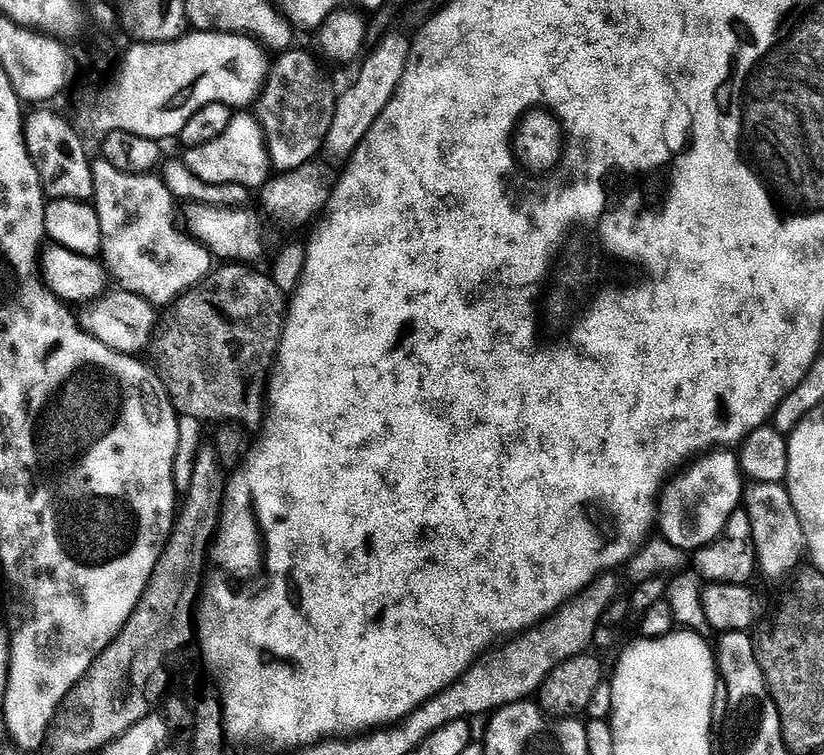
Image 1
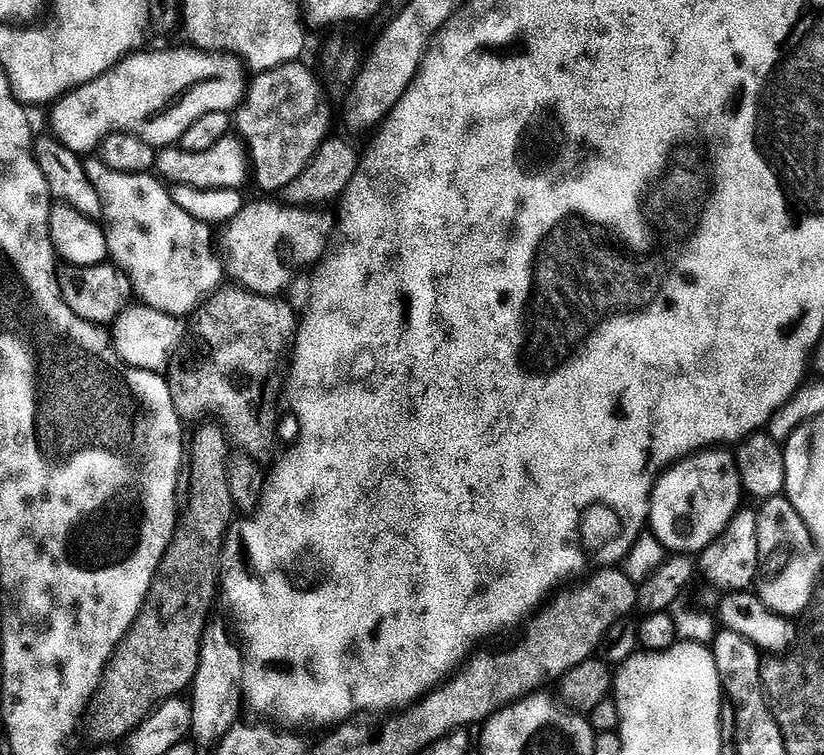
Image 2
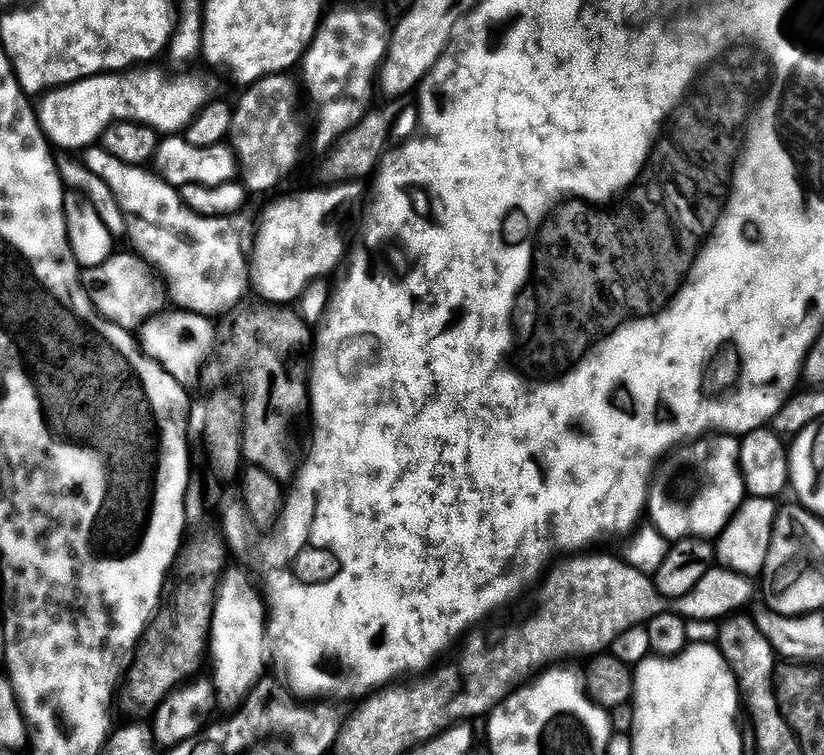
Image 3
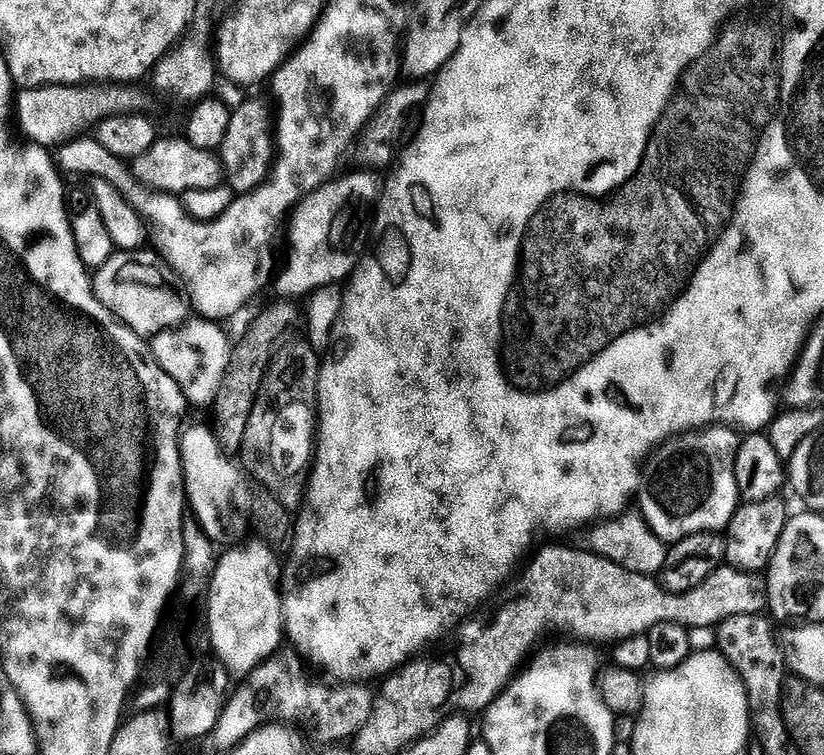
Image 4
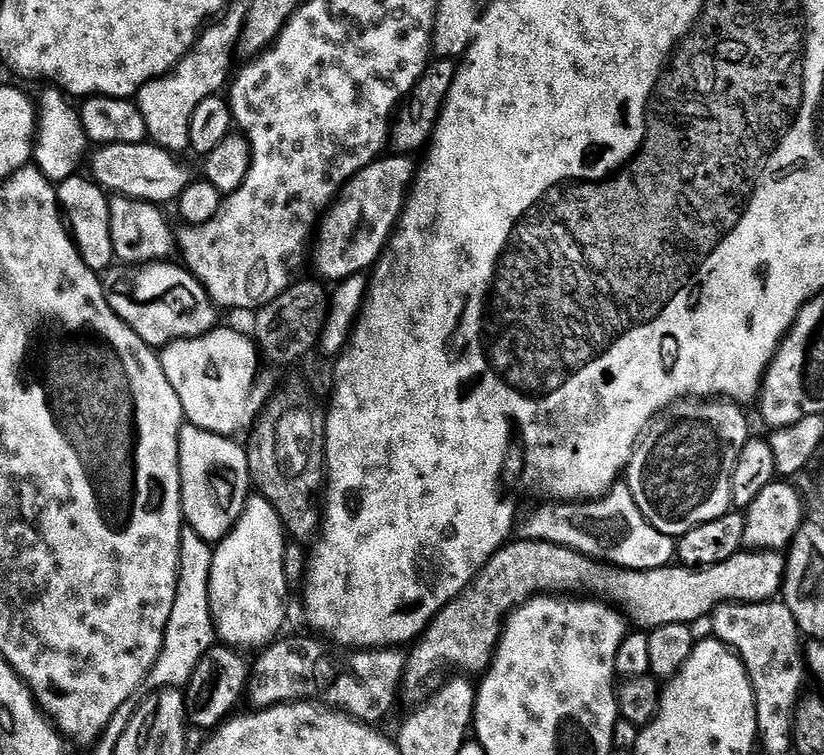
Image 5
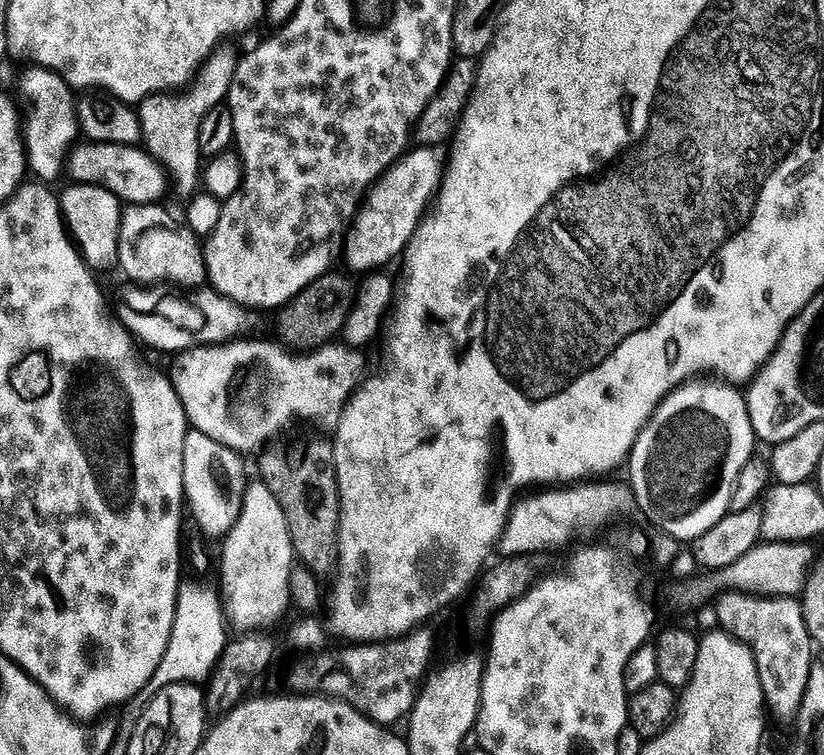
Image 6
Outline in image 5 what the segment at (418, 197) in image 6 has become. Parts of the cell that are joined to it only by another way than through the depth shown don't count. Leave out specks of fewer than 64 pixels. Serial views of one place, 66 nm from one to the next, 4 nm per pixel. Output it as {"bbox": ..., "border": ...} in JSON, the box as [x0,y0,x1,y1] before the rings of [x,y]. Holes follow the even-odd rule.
{"bbox":[314,182,410,282],"border":[[[394,182],[394,188],[386,188],[386,194],[378,194],[378,198],[382,196],[386,196],[384,206],[382,204],[362,206],[362,210],[366,210],[366,220],[372,220],[372,238],[356,236],[356,248],[350,248],[350,240],[360,214],[358,212],[350,214],[350,206],[337,208],[335,205],[324,213],[318,225],[318,239],[314,244],[314,252],[316,248],[316,268],[325,281],[341,282],[350,279],[352,275],[367,273],[379,261],[380,253],[384,251],[390,239],[390,233],[395,229],[400,214],[410,199],[410,192],[404,182]]]}

